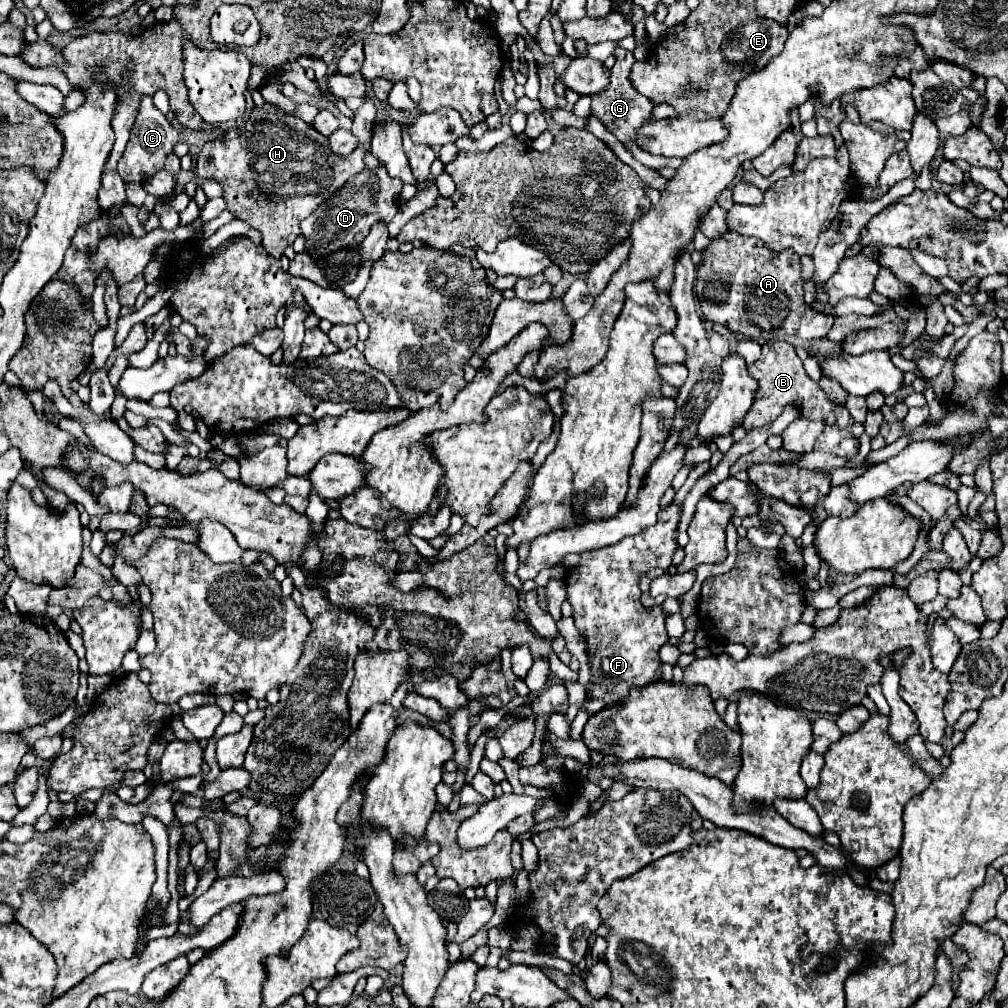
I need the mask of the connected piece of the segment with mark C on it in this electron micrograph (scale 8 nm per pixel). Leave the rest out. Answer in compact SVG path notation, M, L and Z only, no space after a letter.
M140 96L138 104L138 116L130 132L128 146L118 160L118 172L124 182L134 182L134 184L144 184L150 180L158 170L164 168L164 160L168 154L172 154L174 146L178 144L178 130L174 130L168 122L168 118L152 104L152 96Z

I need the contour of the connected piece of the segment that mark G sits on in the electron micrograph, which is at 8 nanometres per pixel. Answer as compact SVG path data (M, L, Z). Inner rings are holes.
M616 48L614 54L616 54L616 64L612 66L610 86L606 86L606 90L590 96L592 98L592 116L596 116L606 126L606 130L612 132L622 144L628 140L638 144L638 128L652 120L654 102L650 98L644 98L630 82L630 68L636 62L634 54L624 48Z

